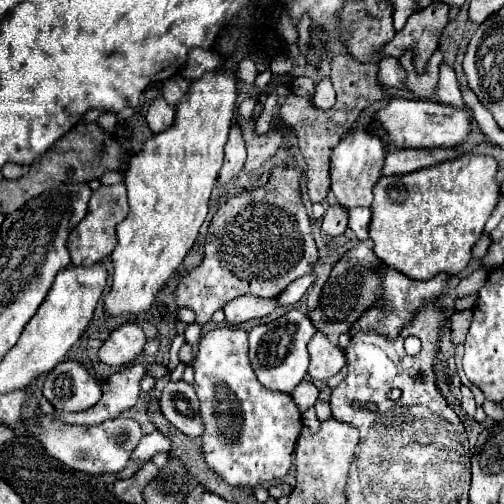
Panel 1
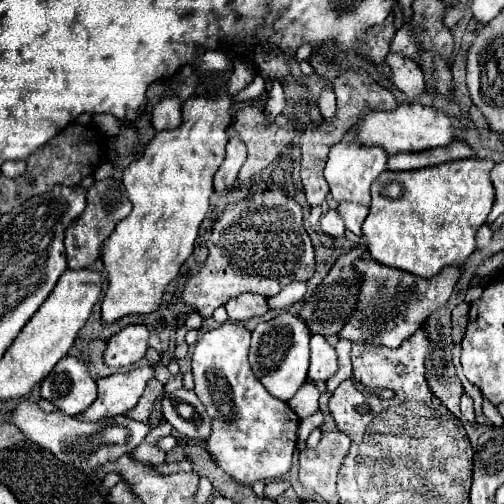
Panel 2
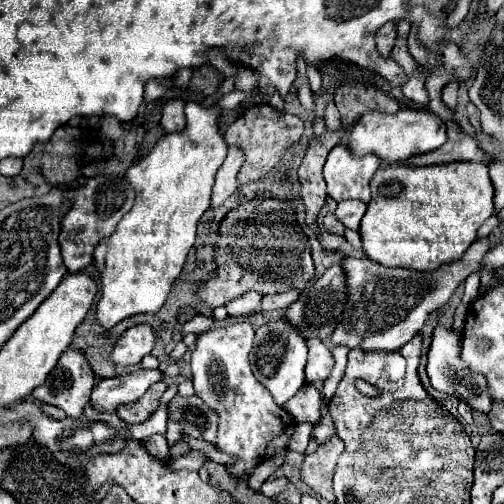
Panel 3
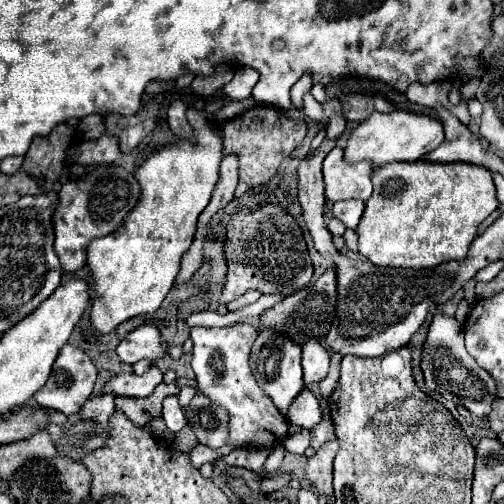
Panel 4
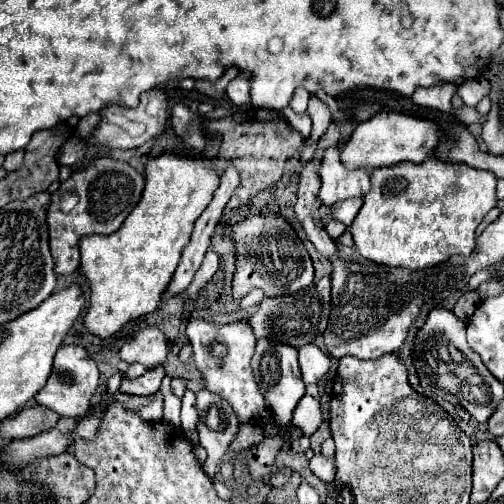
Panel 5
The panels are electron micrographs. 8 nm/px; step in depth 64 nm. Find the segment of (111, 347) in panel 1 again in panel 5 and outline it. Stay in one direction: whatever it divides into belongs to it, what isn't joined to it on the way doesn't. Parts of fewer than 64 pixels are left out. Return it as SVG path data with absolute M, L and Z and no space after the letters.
M158 328L140 330L130 342L126 342L120 350L120 358L128 364L140 362L148 370L160 366L168 356L168 340Z

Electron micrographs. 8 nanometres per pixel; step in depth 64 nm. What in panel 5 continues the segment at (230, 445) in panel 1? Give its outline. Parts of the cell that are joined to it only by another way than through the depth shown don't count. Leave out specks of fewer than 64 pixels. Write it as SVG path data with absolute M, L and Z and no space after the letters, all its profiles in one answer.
M192 314L188 328L186 328L190 346L194 350L194 360L198 370L202 372L206 380L206 388L222 396L236 408L236 414L240 416L240 422L248 420L260 420L268 418L268 408L260 396L260 390L256 388L250 358L254 354L256 338L252 336L252 328L248 328L248 322L230 322L230 324L212 324L210 320L204 320L196 314Z

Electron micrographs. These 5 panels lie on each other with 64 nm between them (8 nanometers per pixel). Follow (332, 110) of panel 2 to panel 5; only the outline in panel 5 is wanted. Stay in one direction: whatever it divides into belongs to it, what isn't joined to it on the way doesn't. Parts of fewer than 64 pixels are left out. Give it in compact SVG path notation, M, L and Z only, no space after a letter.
M330 124L326 134L318 140L318 148L326 150L326 148L332 148L332 146L338 146L338 140L340 140L340 132L338 132L336 124Z

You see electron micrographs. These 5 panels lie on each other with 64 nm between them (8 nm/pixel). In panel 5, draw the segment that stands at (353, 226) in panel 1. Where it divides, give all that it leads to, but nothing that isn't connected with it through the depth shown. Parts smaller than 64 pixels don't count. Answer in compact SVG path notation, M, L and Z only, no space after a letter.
M346 198L346 200L342 200L342 202L336 202L336 204L330 208L330 212L332 212L332 216L334 216L336 220L344 222L346 226L350 226L352 220L356 218L356 212L360 210L360 204L362 204L362 198Z

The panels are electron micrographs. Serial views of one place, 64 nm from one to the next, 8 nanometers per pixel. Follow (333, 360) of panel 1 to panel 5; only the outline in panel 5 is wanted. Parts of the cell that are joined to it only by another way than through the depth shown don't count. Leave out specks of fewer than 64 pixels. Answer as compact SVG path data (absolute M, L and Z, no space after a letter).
M306 344L304 348L298 348L298 362L304 384L314 384L322 380L330 368L330 358L316 344Z

